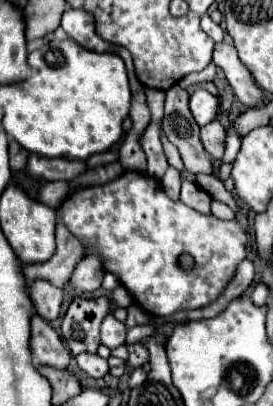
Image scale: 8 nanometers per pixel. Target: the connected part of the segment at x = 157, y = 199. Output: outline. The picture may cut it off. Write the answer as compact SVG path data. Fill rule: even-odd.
M123 173L111 183L87 187L69 195L57 211L61 213L67 229L85 245L85 251L99 253L103 257L103 269L119 277L135 303L139 303L147 313L167 317L177 311L205 307L217 299L223 287L231 281L237 265L245 259L247 235L237 221L221 221L213 215L203 215L181 201L171 201L159 187L159 181L149 175ZM181 253L193 255L195 267L191 271L183 271L177 265Z

